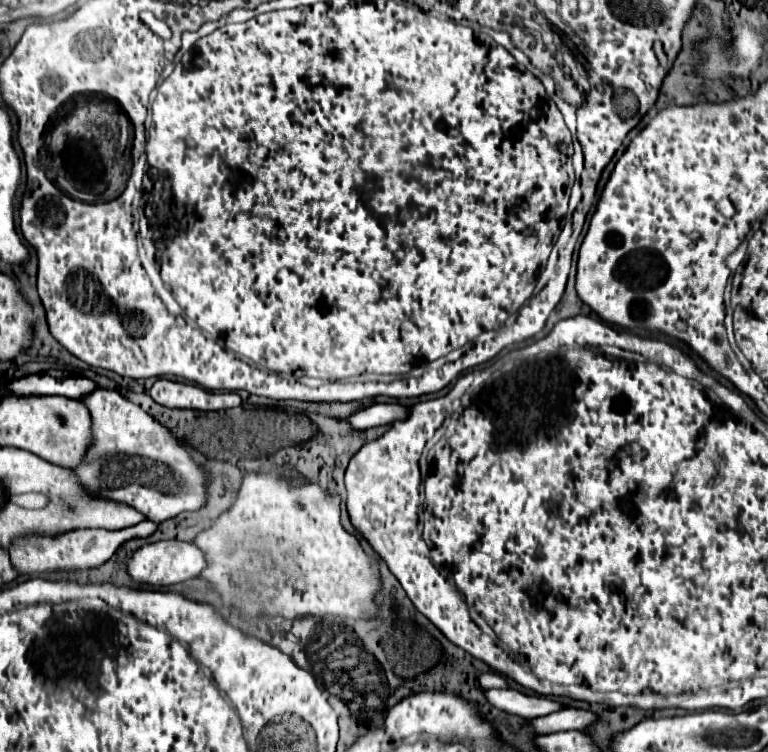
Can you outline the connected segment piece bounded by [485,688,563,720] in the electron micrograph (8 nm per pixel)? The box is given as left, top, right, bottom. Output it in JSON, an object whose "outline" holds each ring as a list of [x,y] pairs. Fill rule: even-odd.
{"outline":[[[513,688],[487,690],[485,696],[495,708],[499,708],[503,712],[509,712],[509,714],[529,718],[529,720],[547,716],[547,714],[557,712],[557,710],[563,708],[561,702],[555,702],[551,698],[545,698],[545,696],[529,696],[529,694],[523,694],[523,692],[513,690]]]}

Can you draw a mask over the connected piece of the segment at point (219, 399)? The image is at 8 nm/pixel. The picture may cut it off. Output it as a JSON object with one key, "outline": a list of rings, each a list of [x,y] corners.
{"outline":[[[159,378],[151,386],[149,396],[165,408],[189,408],[189,410],[201,410],[201,412],[241,406],[241,396],[237,392],[211,392],[195,384],[173,382],[167,378]]]}

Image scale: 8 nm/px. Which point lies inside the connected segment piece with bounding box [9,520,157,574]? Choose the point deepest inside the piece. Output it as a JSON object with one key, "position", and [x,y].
{"position":[89,547]}

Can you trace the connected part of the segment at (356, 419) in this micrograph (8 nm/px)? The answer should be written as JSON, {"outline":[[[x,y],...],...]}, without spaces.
{"outline":[[[373,404],[353,416],[347,418],[349,424],[353,424],[353,428],[357,430],[367,430],[373,426],[385,426],[385,424],[393,424],[395,420],[403,420],[407,418],[407,408],[401,404]]]}

